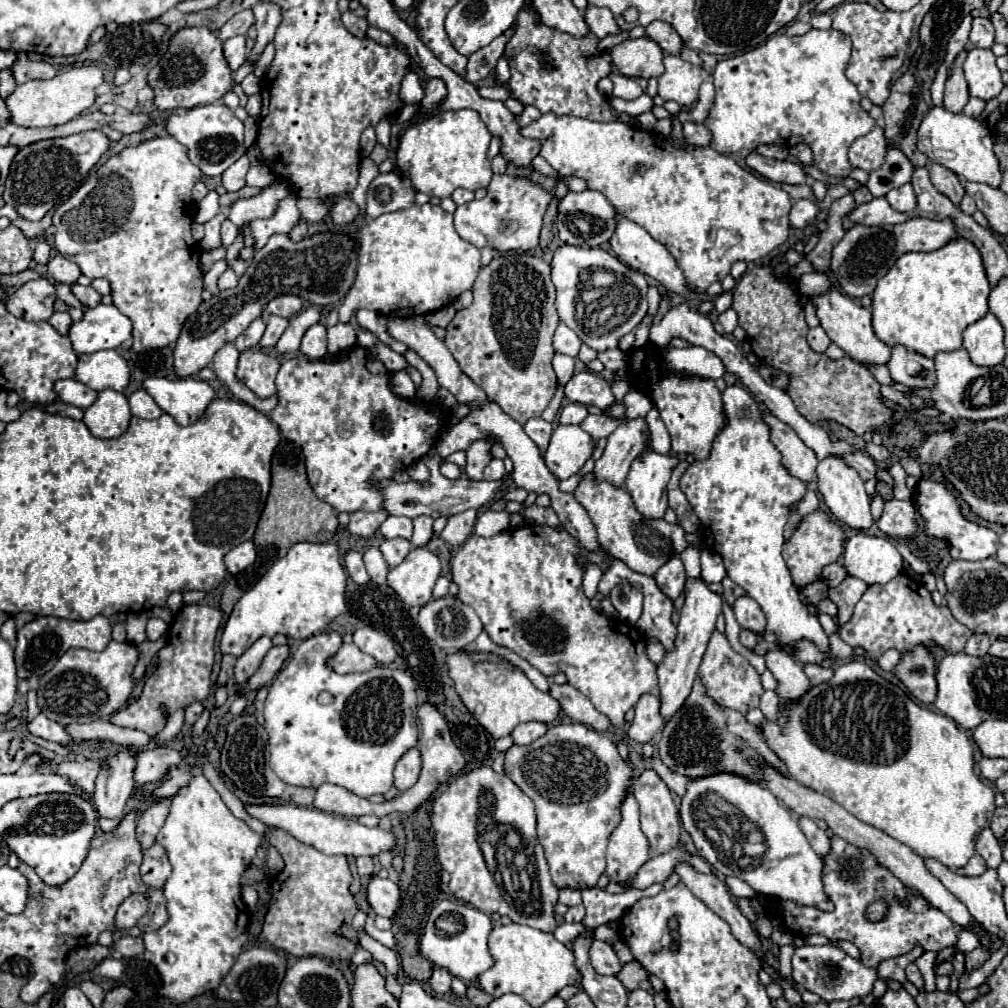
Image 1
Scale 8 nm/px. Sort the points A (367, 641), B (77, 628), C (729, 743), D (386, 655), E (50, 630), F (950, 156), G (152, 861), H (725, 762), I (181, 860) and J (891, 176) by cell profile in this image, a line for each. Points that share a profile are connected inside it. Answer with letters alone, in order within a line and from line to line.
A D
B E
C H
F
G
I
J

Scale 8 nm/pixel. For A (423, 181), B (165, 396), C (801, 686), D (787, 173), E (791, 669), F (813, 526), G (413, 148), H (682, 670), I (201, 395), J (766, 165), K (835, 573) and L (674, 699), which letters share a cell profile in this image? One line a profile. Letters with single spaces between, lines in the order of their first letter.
A G
B I
C E
D J
F
H L
K

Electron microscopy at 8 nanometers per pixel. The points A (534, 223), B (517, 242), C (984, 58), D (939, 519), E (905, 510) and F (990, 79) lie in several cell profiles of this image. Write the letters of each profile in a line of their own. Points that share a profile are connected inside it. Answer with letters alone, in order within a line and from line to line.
A B
C F
D
E

